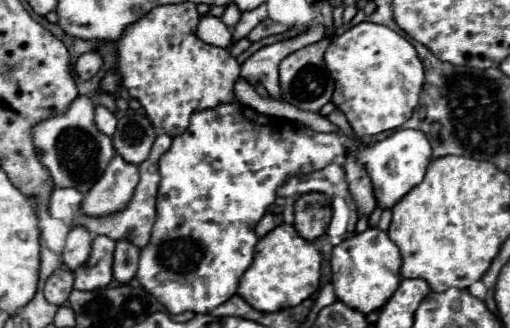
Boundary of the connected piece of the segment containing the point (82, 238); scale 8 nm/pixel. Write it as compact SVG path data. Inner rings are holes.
M74 226L66 236L66 246L62 252L62 262L68 270L76 270L86 262L92 248L92 236L84 226Z

